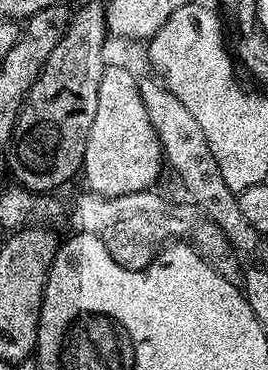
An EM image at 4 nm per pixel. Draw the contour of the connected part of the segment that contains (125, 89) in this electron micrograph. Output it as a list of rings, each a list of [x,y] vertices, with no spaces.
[[[108,65],[101,76],[101,88],[97,88],[97,116],[93,116],[93,128],[89,128],[81,178],[87,181],[86,189],[90,193],[99,194],[102,198],[129,196],[133,192],[150,190],[156,185],[154,182],[158,180],[159,173],[165,170],[163,150],[142,104],[139,83],[140,79],[134,78],[125,67]]]

